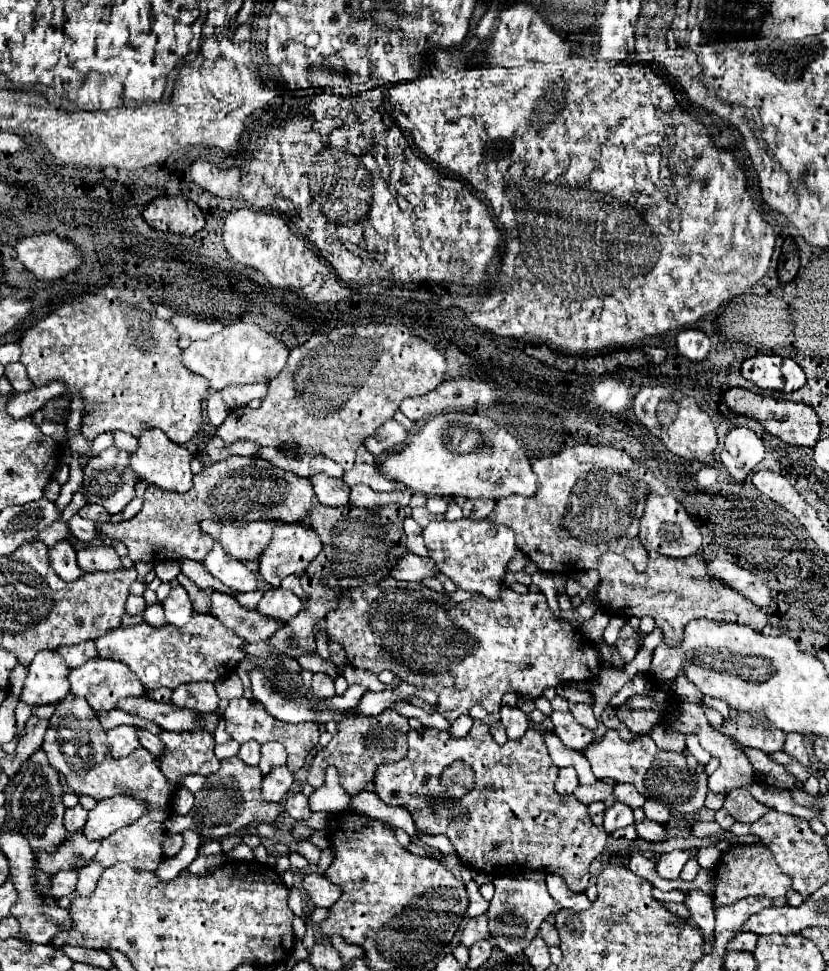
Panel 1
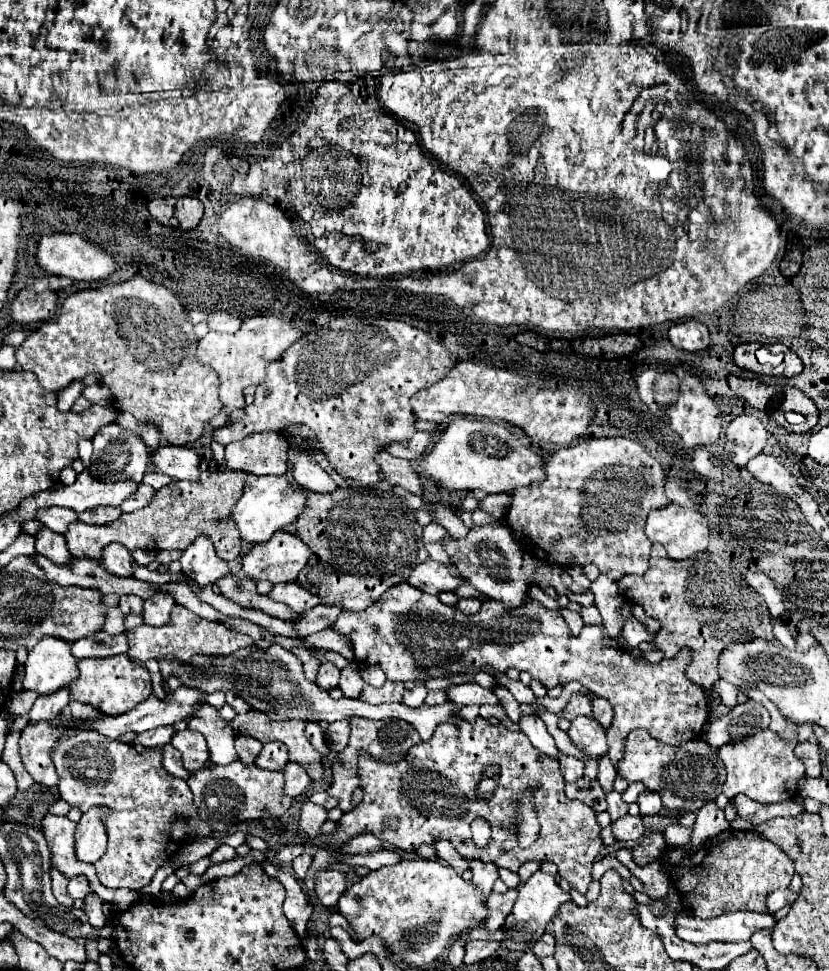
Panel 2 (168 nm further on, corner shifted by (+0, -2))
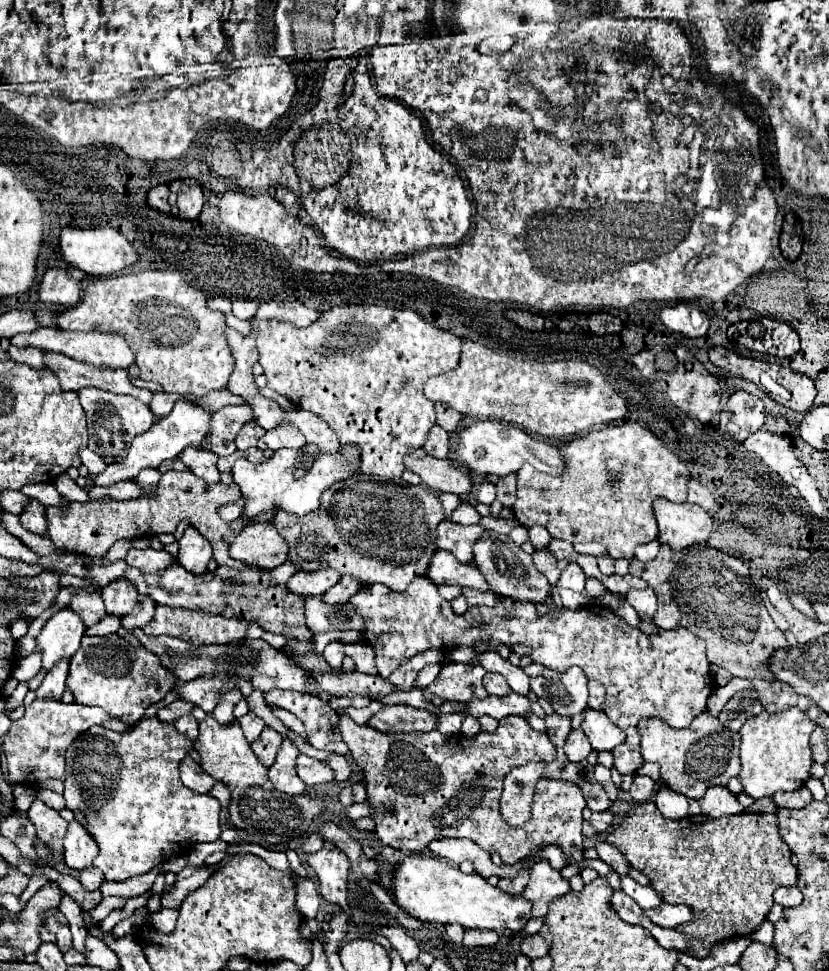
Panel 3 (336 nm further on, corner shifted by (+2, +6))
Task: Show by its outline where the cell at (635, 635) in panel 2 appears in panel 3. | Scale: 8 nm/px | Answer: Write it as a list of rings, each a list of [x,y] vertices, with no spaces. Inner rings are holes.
[[[644,589],[644,591],[632,591],[626,595],[626,601],[638,611],[638,615],[646,615],[646,617],[654,617],[658,611],[658,599],[654,595],[652,589]]]

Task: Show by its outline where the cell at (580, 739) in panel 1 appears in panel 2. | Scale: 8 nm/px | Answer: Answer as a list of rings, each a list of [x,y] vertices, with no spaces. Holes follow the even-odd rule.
[[[576,717],[568,731],[572,743],[590,757],[602,757],[608,753],[606,729],[598,725],[596,719],[590,717]]]

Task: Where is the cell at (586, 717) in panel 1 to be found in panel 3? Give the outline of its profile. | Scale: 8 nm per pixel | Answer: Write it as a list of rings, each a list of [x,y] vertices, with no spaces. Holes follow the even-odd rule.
[[[570,667],[564,673],[544,669],[544,673],[530,681],[530,689],[550,701],[556,713],[572,717],[586,709],[588,689],[586,675],[580,667]]]

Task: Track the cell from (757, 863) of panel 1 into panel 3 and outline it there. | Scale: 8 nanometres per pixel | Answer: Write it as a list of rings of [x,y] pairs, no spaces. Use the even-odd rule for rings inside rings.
[[[654,801],[640,803],[628,817],[606,839],[610,845],[620,849],[630,865],[650,877],[652,887],[662,897],[664,903],[682,903],[690,905],[696,913],[696,919],[688,925],[676,927],[684,935],[700,937],[704,943],[718,943],[730,937],[750,935],[764,921],[772,907],[772,893],[786,885],[796,885],[798,871],[792,865],[792,853],[788,845],[778,835],[776,815],[766,813],[740,813],[732,817],[710,819],[704,815],[688,815],[686,819],[672,821],[660,815]]]

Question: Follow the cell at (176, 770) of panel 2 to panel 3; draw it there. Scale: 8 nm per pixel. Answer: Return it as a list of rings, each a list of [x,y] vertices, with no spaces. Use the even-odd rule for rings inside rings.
[[[186,755],[180,763],[180,779],[186,787],[194,789],[196,793],[208,793],[212,789],[212,785],[216,783],[216,779],[204,775],[204,771],[200,771],[200,765],[196,761],[192,761],[190,755]]]

